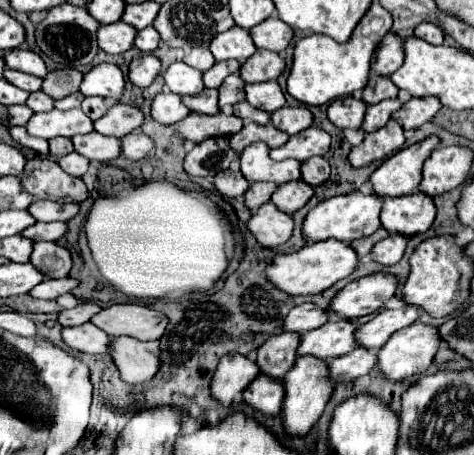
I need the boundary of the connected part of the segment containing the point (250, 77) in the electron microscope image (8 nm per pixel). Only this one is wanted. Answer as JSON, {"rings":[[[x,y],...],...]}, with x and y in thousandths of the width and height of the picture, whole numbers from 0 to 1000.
{"rings":[[[542,108],[508,143],[508,174],[517,182],[551,182],[584,174],[597,156],[601,156],[601,130],[589,116]]]}

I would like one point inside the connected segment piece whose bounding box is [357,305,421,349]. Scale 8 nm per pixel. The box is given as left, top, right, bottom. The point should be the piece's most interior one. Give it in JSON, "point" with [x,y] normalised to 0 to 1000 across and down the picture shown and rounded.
{"point":[789,732]}

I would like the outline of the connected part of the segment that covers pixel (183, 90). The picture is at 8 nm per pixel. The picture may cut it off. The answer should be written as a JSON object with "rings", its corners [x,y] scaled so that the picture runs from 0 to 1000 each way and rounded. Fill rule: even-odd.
{"rings":[[[386,134],[361,138],[344,169],[348,169],[352,191],[373,209],[416,209],[432,196],[428,160],[420,152],[399,147]]]}

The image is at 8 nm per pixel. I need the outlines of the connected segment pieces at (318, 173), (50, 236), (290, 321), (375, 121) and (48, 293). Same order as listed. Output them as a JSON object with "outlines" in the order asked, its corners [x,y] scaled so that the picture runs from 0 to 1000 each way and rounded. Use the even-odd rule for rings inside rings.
{"outlines":[[[[656,345],[635,358],[635,393],[660,411],[686,402],[694,393],[694,354],[686,345]]],[[[74,490],[44,516],[65,530],[120,530],[141,512],[141,490]]],[[[639,666],[639,670],[627,670],[610,684],[610,692],[601,697],[597,723],[622,727],[622,732],[643,732],[643,727],[686,714],[690,705],[694,705],[690,679],[677,679],[665,666]]],[[[812,218],[795,231],[783,231],[774,235],[774,253],[770,253],[770,266],[766,266],[766,288],[795,288],[804,279],[816,275],[816,266],[825,262],[825,253],[846,240],[846,222],[842,218]]],[[[137,609],[137,613],[95,613],[86,618],[78,631],[70,631],[61,640],[65,653],[78,653],[78,657],[120,657],[137,644],[150,644],[150,635],[158,635],[167,626],[162,613],[154,609]]]]}

